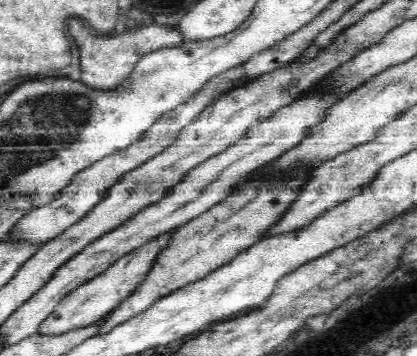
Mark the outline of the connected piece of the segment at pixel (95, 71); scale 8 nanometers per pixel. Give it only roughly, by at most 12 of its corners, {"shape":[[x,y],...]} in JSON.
{"shape":[[76,18],[80,81],[113,89],[146,53],[185,40],[176,28],[140,26],[94,36]]}

